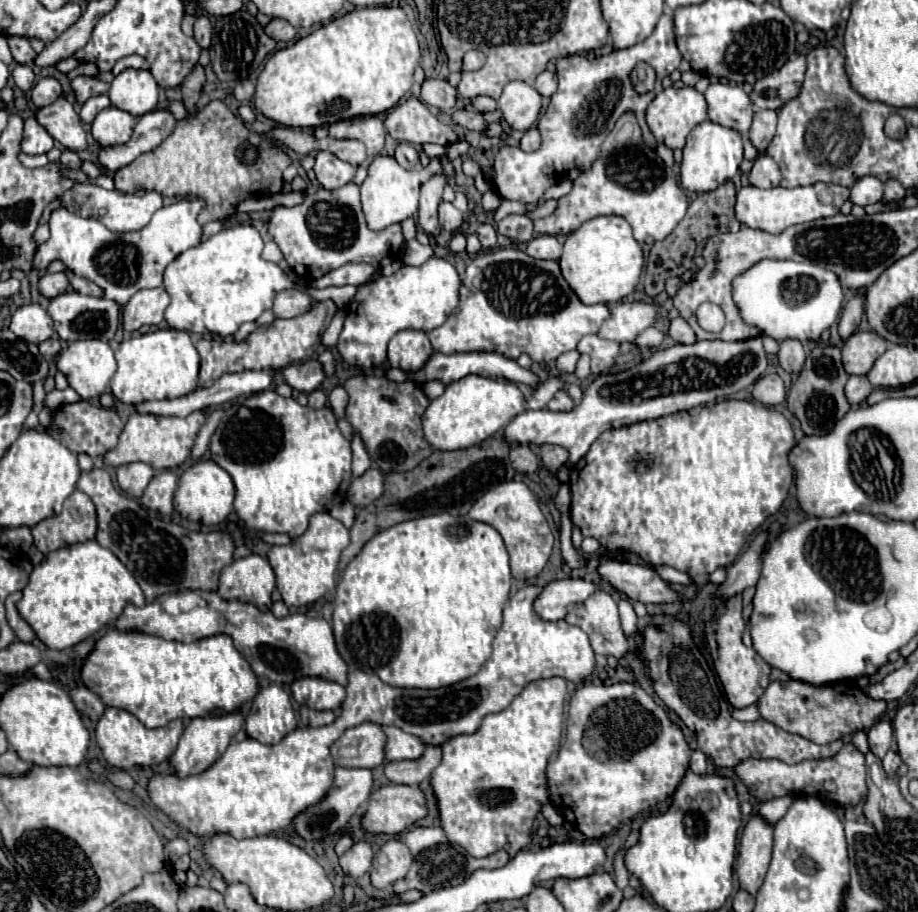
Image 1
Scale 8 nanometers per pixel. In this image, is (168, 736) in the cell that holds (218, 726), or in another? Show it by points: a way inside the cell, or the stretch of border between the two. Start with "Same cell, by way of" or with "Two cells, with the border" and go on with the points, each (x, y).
Two cells, with the border (169, 759), (172, 756), (172, 753), (174, 753), (174, 751), (176, 750), (176, 747), (178, 746), (180, 737), (184, 732), (186, 723)

